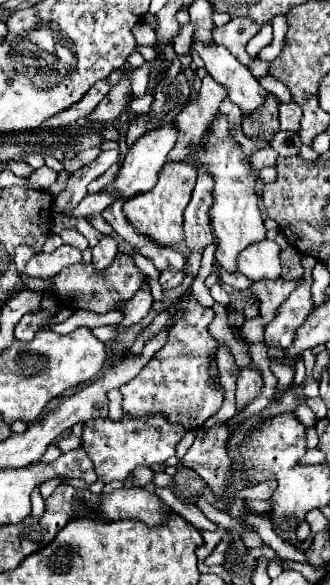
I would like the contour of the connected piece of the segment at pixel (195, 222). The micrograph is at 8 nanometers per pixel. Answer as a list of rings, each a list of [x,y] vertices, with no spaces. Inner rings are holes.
[[[198,171],[198,183],[192,191],[192,201],[184,211],[184,233],[186,233],[184,241],[194,251],[202,251],[206,245],[214,243],[208,219],[208,203],[212,203],[210,193],[212,193],[212,177],[204,175],[204,171]]]

